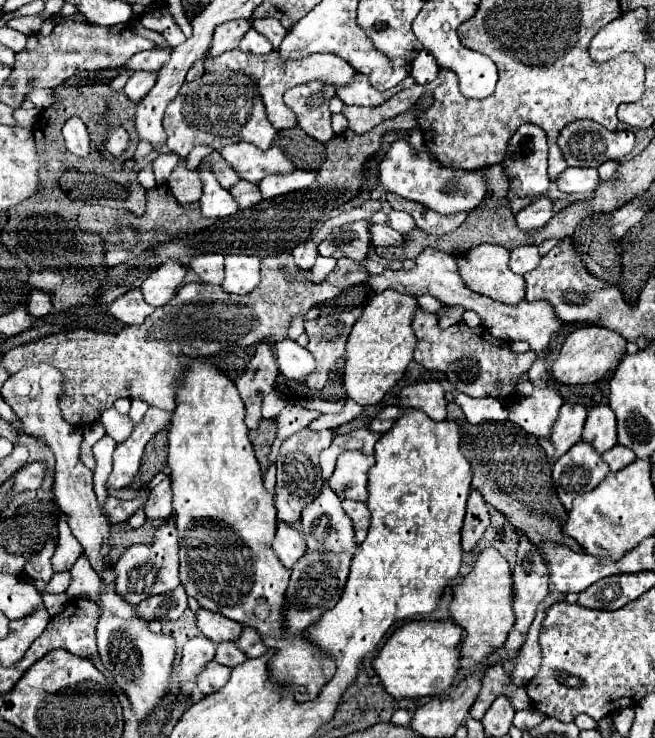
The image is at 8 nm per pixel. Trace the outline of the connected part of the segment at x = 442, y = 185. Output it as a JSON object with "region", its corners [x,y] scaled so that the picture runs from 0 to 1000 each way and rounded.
{"region":[[[617,190],[598,192],[589,203],[586,214],[577,222],[577,249],[586,260],[602,260],[620,271],[641,274],[672,290],[693,290],[693,287],[715,287],[727,282],[736,268],[742,266],[742,252],[736,241],[736,230],[699,230],[675,225],[660,214],[660,209],[647,201],[641,209],[632,209]]]}

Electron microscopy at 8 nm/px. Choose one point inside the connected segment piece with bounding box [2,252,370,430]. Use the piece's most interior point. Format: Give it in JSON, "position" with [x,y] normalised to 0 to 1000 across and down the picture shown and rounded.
{"position":[215,489]}

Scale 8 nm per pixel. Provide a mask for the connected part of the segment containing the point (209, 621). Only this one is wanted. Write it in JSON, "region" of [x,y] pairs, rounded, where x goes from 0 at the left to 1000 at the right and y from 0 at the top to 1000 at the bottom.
{"region":[[[302,827],[302,851],[311,862],[318,862],[324,870],[345,870],[345,867],[363,867],[369,856],[369,846],[357,843],[339,832],[321,829],[321,827]]]}

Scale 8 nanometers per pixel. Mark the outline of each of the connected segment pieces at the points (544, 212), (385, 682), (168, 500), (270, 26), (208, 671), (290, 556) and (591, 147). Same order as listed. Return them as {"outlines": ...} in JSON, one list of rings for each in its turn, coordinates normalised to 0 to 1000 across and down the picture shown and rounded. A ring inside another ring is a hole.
{"outlines":[[[[824,266],[809,279],[803,279],[800,285],[794,285],[788,290],[788,301],[791,301],[794,312],[815,314],[815,312],[827,309],[843,293],[846,293],[846,287],[843,287],[840,268],[837,266]]],[[[629,840],[611,848],[568,897],[589,938],[605,946],[644,946],[669,943],[687,932],[702,908],[705,856],[690,840]]],[[[256,645],[247,650],[247,656],[229,664],[220,694],[226,702],[260,702],[263,699],[266,688],[263,688],[263,661],[260,661]]],[[[388,24],[385,38],[394,41],[397,46],[403,46],[415,57],[418,65],[427,62],[427,57],[434,51],[434,43],[437,43],[437,38],[421,24]]],[[[327,894],[321,900],[315,900],[302,919],[299,919],[299,930],[308,940],[324,940],[330,938],[333,932],[339,932],[345,924],[348,924],[348,916],[351,916],[351,905],[348,902],[339,902],[339,900],[330,900]]],[[[424,707],[424,721],[421,721],[415,740],[418,740],[421,753],[437,770],[446,770],[449,762],[455,762],[461,751],[467,748],[467,737],[458,721],[449,713],[434,710],[434,707]]],[[[882,163],[870,173],[855,179],[852,198],[867,225],[907,225],[913,228],[925,217],[947,217],[965,206],[971,184],[956,179],[928,179],[922,171]]]]}

